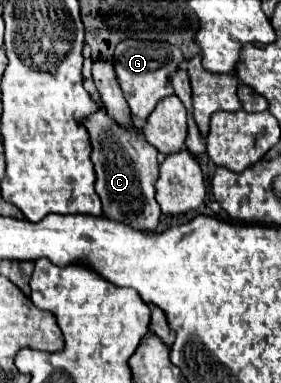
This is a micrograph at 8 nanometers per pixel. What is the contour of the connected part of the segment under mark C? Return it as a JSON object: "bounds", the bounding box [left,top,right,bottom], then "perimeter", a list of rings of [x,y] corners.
{"bounds":[84,108,160,232],"perimeter":[[[104,108],[92,114],[84,122],[84,126],[88,128],[92,140],[96,192],[104,204],[104,218],[122,222],[140,232],[154,232],[160,218],[160,206],[156,202],[154,186],[154,182],[158,180],[158,150],[150,146],[142,136],[118,126],[112,118],[106,116]]]}

